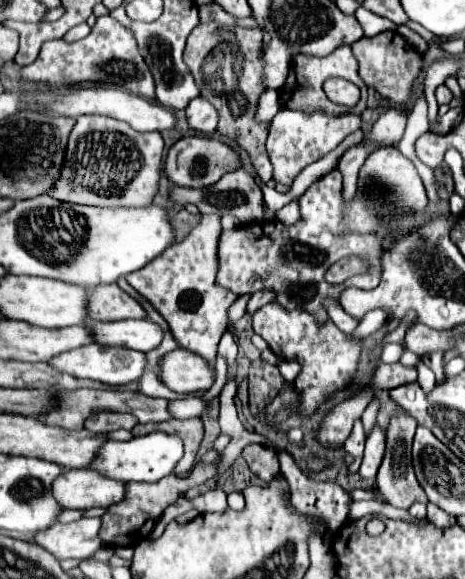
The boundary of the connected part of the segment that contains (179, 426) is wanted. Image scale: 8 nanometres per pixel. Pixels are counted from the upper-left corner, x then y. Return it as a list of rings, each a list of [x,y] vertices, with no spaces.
[[[183,419],[183,421],[167,421],[161,425],[135,425],[133,435],[147,435],[151,431],[165,431],[165,433],[175,433],[183,439],[185,443],[185,455],[175,467],[175,475],[185,475],[193,465],[195,465],[195,453],[203,437],[203,423],[201,419]]]

